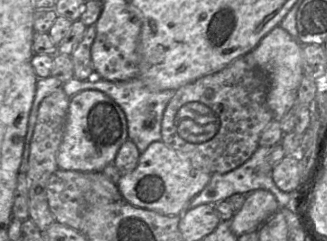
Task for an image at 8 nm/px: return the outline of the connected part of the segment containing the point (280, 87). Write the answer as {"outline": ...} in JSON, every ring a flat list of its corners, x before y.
{"outline":[[277,25,261,39,253,50,246,53,244,58,248,64,257,66,267,77,267,104,272,111,273,119,280,120,291,110,297,100,297,91,303,76,302,44]]}

